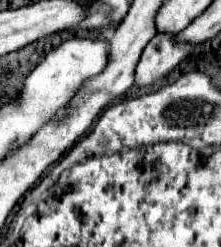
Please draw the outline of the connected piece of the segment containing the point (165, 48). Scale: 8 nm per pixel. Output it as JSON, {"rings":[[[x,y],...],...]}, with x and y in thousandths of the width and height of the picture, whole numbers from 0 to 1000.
{"rings":[[[706,138],[633,227],[606,300],[606,340],[624,356],[652,356],[742,324],[833,235],[851,235],[869,194],[869,178],[805,170],[796,138]]]}

